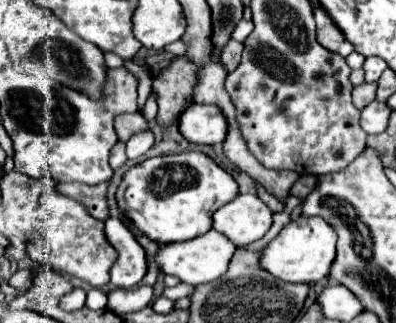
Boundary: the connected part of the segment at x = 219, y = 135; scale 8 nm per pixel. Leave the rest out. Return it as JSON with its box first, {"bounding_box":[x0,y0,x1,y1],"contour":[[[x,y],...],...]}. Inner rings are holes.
{"bounding_box":[178,104,226,144],"contour":[[[192,104],[178,122],[178,132],[192,144],[220,144],[226,130],[226,118],[216,106]]]}

